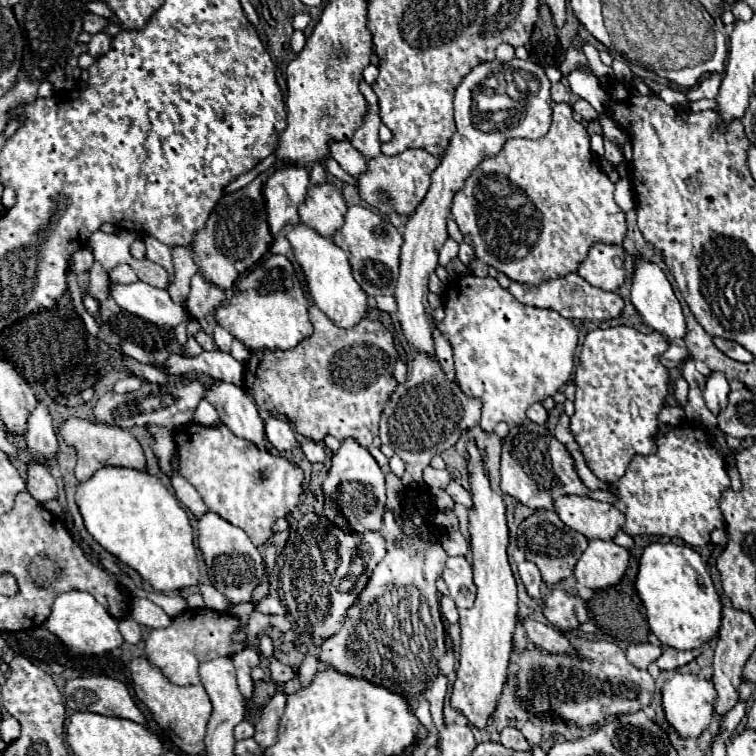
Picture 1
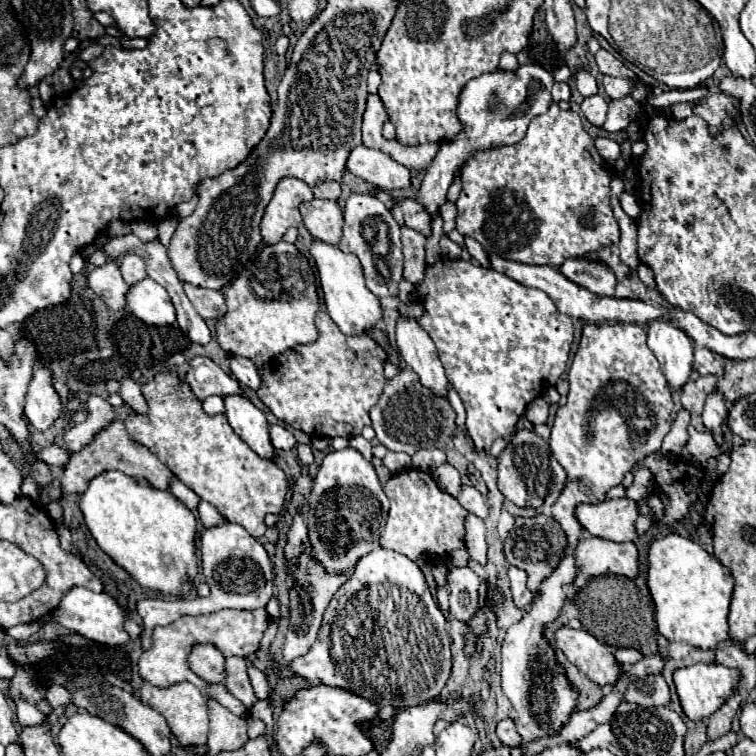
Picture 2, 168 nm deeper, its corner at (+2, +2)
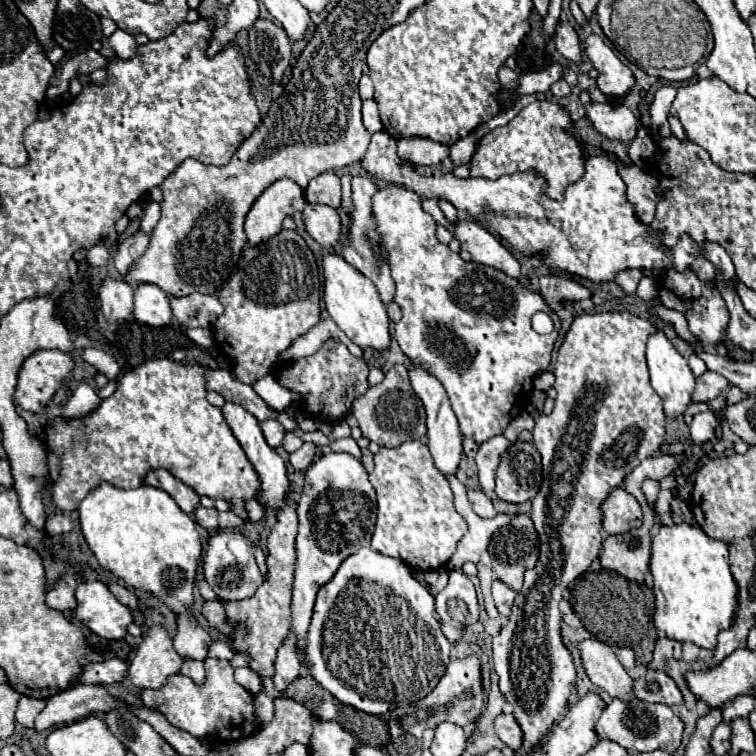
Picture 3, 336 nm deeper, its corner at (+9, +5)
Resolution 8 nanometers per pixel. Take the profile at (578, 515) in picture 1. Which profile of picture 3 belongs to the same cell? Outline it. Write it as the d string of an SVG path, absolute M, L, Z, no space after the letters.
M624 488L610 492L606 504L602 504L602 514L602 524L608 534L624 534L642 524L642 508Z

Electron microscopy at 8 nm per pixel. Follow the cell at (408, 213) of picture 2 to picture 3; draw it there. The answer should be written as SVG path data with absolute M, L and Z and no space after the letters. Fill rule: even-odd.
M396 184L380 188L374 194L372 216L376 220L376 232L388 252L388 264L396 282L394 302L402 308L402 320L396 324L394 334L402 352L414 366L442 382L466 438L482 444L488 438L502 434L510 420L514 420L530 402L534 376L544 372L550 364L550 354L560 330L556 312L548 308L540 294L530 292L516 278L484 264L464 262L456 252L440 244L436 240L436 220L422 210L416 192ZM536 312L546 312L552 318L554 330L550 334L542 336L532 330L530 320Z

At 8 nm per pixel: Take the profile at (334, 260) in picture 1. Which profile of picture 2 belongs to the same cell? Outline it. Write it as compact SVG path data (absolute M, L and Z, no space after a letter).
M313 239L309 253L315 259L315 267L319 271L325 309L329 317L339 325L339 329L345 335L359 335L375 327L377 321L381 319L381 305L379 299L365 287L359 259L353 253L343 253L337 245L329 245L319 239Z

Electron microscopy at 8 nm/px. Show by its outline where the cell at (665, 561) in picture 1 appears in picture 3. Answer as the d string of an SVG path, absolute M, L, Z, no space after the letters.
M660 526L652 538L650 572L656 596L654 626L672 640L714 650L718 632L734 624L738 610L738 584L730 572L728 544L706 536L698 526Z

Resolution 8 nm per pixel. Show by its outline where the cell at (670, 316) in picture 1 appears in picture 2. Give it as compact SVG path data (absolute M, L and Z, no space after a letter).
M667 319L647 323L647 345L661 363L671 389L681 389L693 371L693 351L685 331Z

